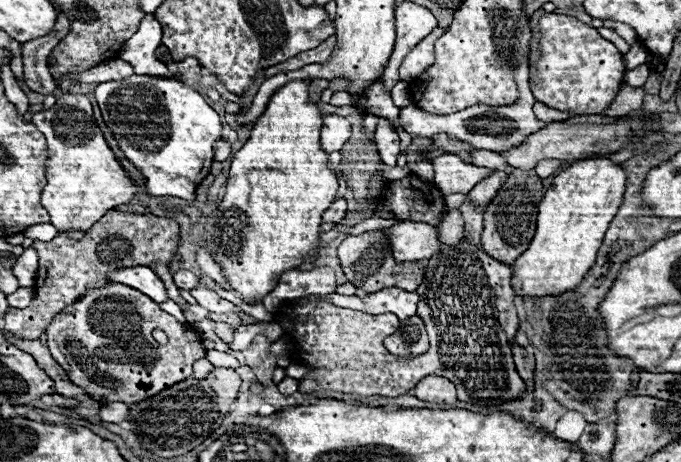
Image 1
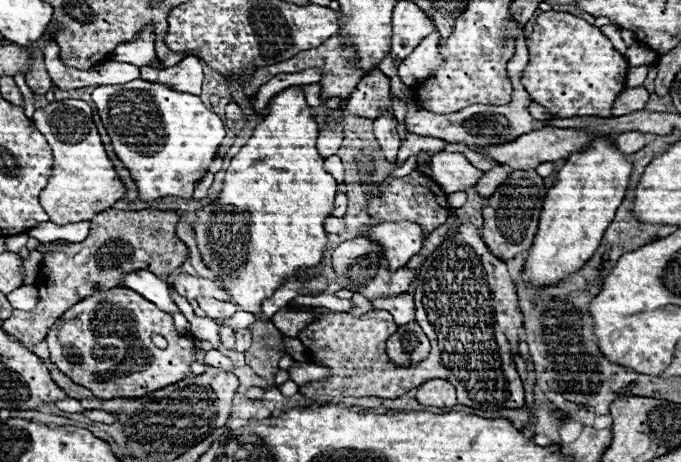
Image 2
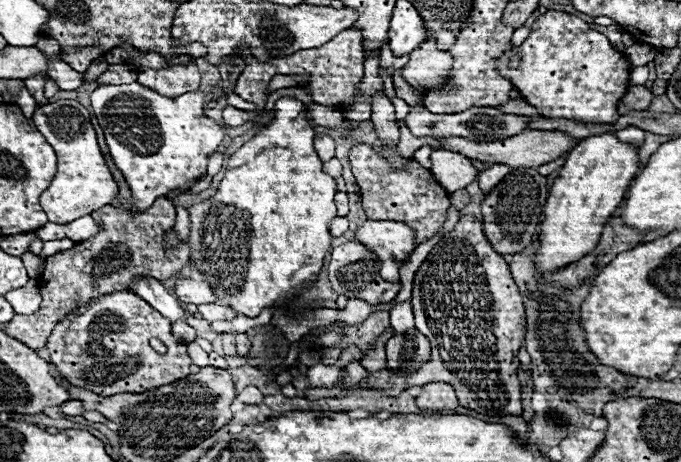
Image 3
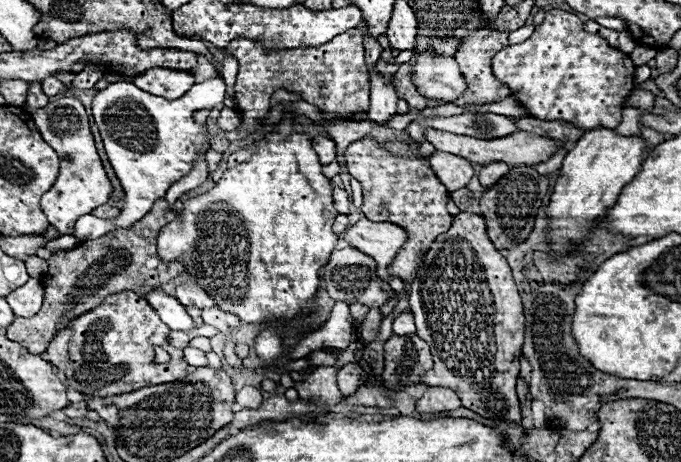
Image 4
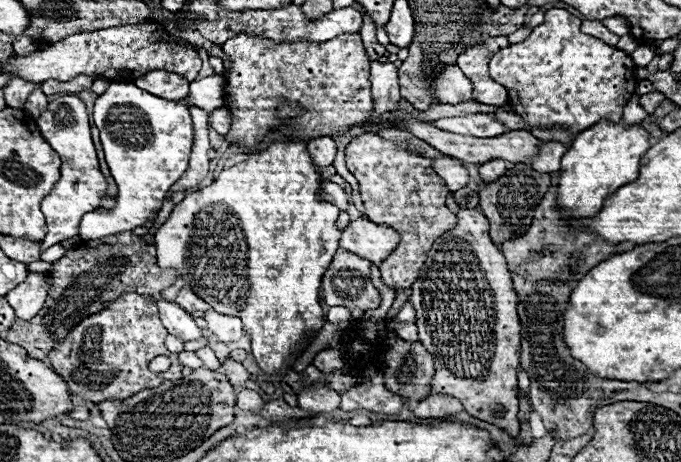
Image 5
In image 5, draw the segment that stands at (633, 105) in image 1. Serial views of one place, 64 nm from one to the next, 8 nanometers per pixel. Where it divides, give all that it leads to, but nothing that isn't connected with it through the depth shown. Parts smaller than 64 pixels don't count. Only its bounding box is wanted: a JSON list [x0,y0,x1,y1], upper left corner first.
[638,92,664,114]

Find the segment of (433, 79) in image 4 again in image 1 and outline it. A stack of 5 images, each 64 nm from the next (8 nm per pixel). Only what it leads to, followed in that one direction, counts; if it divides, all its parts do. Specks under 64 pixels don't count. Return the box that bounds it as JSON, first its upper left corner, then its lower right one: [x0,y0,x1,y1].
[400,26,445,82]

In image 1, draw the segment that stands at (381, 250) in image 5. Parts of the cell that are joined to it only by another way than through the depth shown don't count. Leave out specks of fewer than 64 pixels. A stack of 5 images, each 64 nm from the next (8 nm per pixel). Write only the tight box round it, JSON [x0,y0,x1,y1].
[386,222,440,260]

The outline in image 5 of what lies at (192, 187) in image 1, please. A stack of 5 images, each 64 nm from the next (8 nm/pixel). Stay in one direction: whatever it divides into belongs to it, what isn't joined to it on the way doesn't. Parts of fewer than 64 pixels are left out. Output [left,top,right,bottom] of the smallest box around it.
[78,76,226,240]

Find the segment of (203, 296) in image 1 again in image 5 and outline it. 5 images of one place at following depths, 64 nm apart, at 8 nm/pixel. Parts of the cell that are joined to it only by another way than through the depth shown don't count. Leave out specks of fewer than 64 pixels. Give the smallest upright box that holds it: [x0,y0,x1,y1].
[204,310,242,342]

